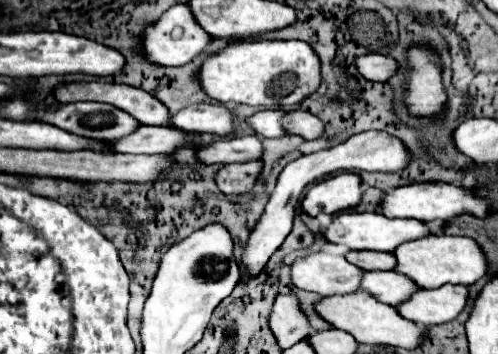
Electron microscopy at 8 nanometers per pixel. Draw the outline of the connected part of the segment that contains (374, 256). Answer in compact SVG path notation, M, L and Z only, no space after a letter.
M350 251L346 259L364 271L394 271L398 261L392 253L380 253L380 251Z

